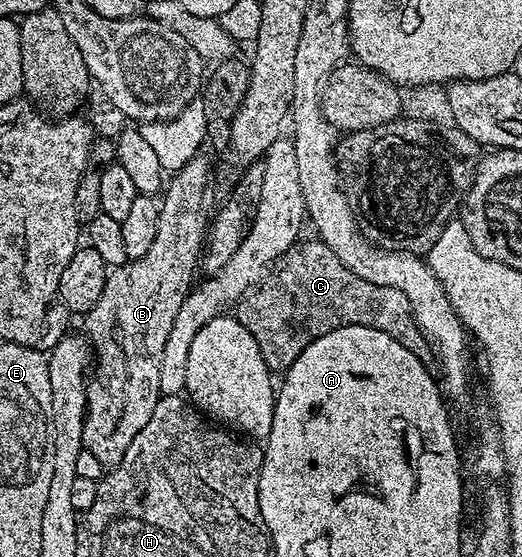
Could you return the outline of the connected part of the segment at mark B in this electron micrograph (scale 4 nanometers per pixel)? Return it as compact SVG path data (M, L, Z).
M192 157L183 168L176 170L170 176L173 177L170 181L168 178L167 184L163 189L165 201L162 200L160 202L159 231L155 231L155 239L151 243L151 248L148 249L147 255L145 257L134 257L127 260L125 264L116 266L105 281L103 295L99 295L99 303L95 303L95 307L91 307L91 311L84 314L85 330L83 330L83 333L95 354L95 368L92 370L85 387L87 407L85 408L85 422L83 423L83 449L84 452L95 455L95 459L99 459L99 463L103 466L116 467L121 464L123 455L127 455L127 447L131 447L131 439L135 439L135 435L139 435L139 431L143 431L143 427L147 427L147 419L151 419L158 399L163 396L159 387L159 366L163 363L163 347L167 344L167 335L171 335L171 323L175 323L175 314L179 312L179 307L183 307L183 299L190 289L194 288L195 280L193 281L193 276L196 275L197 269L199 273L199 262L203 257L203 240L206 238L207 233L201 228L200 209L202 189L204 189L205 185L205 169L203 161L200 161L197 157Z

